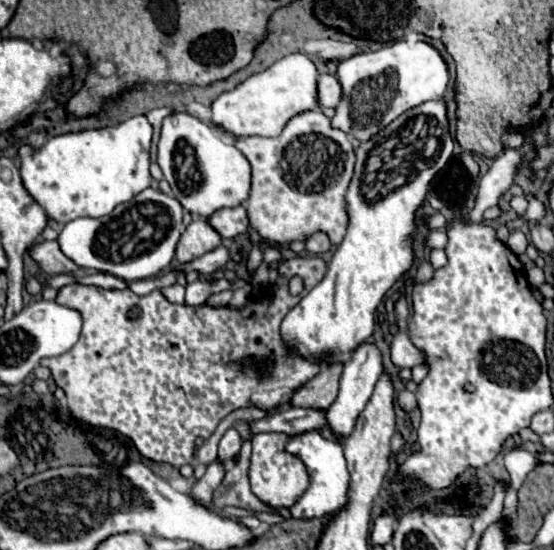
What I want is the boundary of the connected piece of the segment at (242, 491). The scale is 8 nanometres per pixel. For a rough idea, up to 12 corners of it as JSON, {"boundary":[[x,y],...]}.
{"boundary":[[237,421],[243,449],[227,465],[213,503],[273,513],[249,487],[251,435],[247,423]]}

